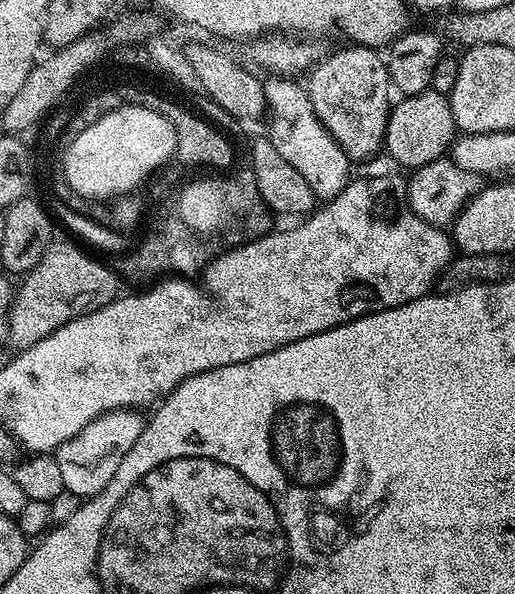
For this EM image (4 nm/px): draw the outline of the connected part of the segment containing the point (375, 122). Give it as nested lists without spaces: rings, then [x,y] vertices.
[[[353,44],[344,48],[348,49],[340,49],[337,53],[322,58],[320,62],[317,60],[311,66],[312,74],[309,75],[308,81],[306,80],[306,88],[310,103],[314,107],[314,115],[318,115],[318,119],[324,124],[325,131],[336,140],[338,147],[342,147],[344,154],[353,163],[360,163],[367,157],[374,156],[376,152],[381,152],[384,144],[384,132],[390,108],[388,67],[385,58],[375,49]]]

